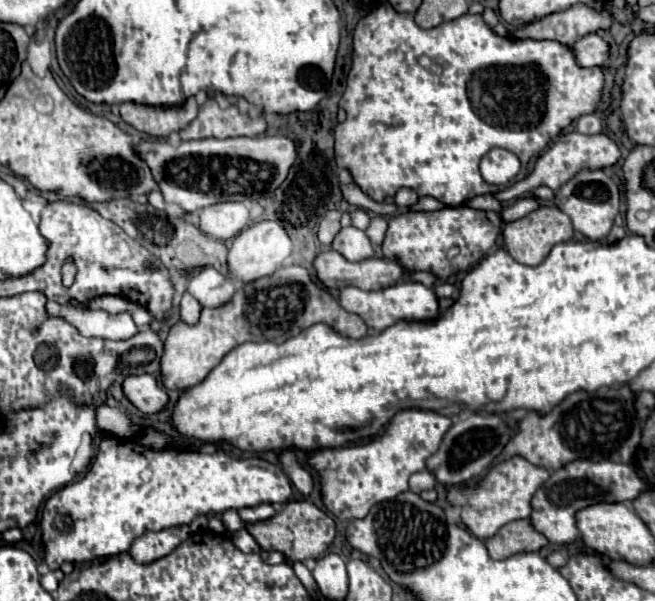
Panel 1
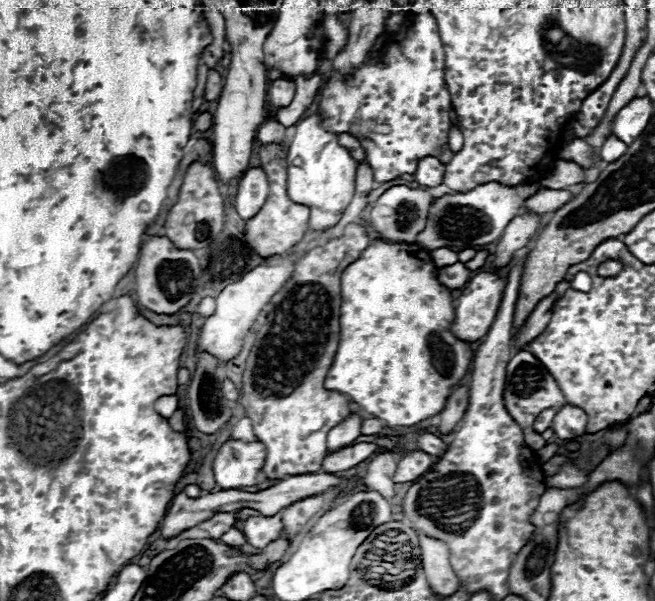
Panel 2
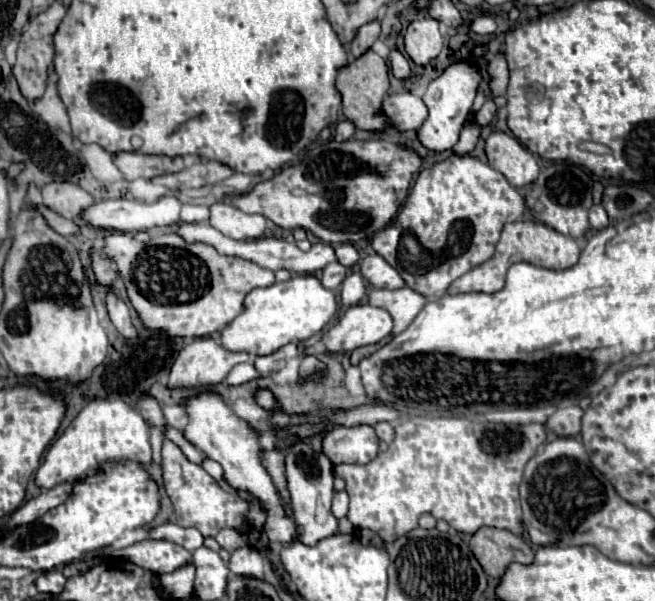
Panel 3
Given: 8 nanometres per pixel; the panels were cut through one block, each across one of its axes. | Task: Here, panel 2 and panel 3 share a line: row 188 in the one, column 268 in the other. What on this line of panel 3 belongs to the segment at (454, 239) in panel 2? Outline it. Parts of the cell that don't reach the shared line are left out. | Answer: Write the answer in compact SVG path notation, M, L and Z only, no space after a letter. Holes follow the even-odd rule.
M200 392L186 400L182 406L188 416L188 426L184 428L184 438L192 444L198 444L200 450L216 460L224 468L224 480L236 488L254 494L260 498L266 510L266 524L264 530L270 538L270 542L292 542L296 538L296 524L290 516L286 516L284 502L280 498L280 492L276 490L272 476L266 472L262 464L262 446L260 446L260 432L240 416L232 412L232 408L222 400L218 392Z

